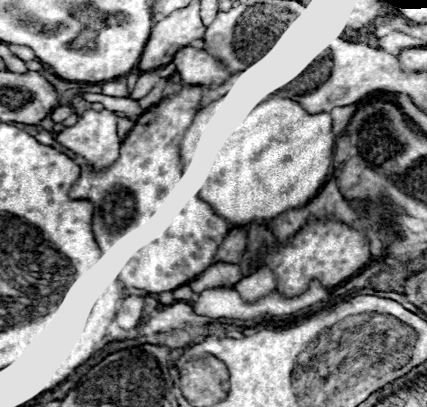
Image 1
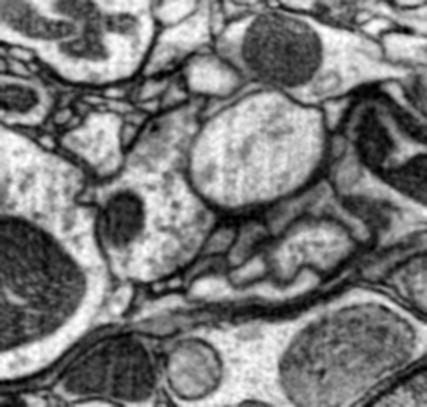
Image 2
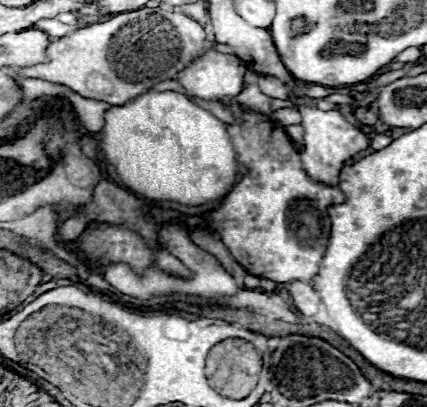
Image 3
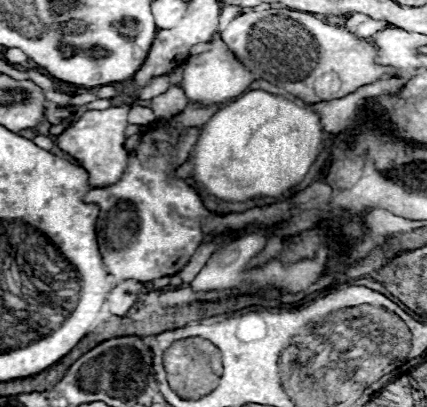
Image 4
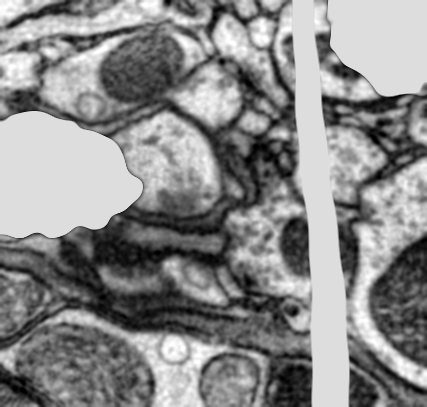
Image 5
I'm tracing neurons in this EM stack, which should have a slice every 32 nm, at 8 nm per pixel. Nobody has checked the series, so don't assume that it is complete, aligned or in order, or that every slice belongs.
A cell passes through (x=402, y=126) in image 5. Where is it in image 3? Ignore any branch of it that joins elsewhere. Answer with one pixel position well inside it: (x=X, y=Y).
(x=368, y=116)

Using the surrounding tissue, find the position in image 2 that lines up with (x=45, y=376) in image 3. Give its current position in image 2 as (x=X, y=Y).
(x=381, y=376)

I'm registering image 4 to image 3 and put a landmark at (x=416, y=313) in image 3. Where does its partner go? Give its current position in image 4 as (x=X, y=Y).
(x=10, y=313)

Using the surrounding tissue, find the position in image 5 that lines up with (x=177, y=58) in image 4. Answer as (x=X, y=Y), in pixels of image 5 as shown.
(x=249, y=77)

